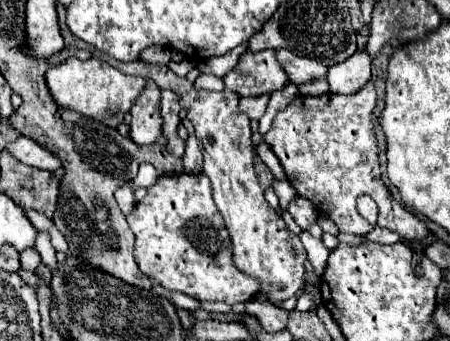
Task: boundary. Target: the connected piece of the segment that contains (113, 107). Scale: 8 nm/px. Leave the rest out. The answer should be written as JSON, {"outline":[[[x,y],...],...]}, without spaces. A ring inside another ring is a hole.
{"outline":[[[69,57],[61,65],[49,67],[45,77],[47,77],[47,85],[49,85],[53,99],[57,99],[57,103],[61,103],[61,107],[69,107],[69,109],[73,109],[85,117],[97,119],[113,129],[119,123],[123,123],[125,113],[129,113],[135,97],[141,93],[139,75],[125,75],[119,69],[111,67],[109,63],[105,63],[97,57],[91,57],[87,61]]]}

